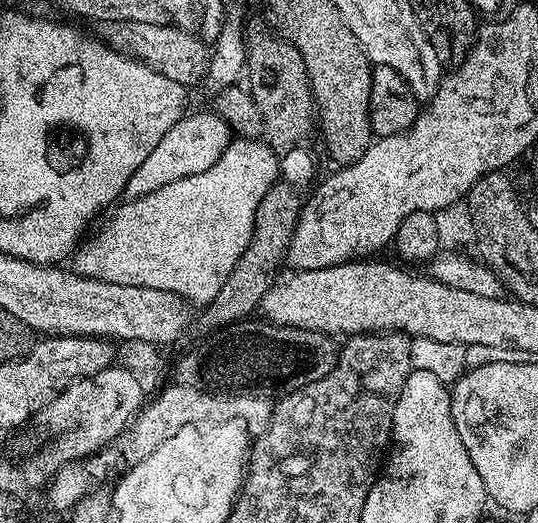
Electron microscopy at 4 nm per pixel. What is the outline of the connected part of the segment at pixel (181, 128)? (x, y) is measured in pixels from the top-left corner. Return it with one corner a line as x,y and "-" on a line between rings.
214,111
193,116
189,114
180,118
173,128
165,132
160,143
149,152
144,163
130,176
123,193
124,197
129,200
140,198
165,187
166,184
171,184
174,180
208,171
228,149
232,140
233,133
228,123

